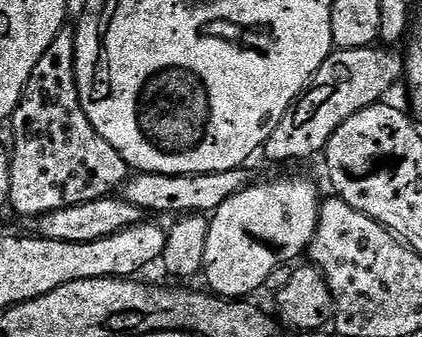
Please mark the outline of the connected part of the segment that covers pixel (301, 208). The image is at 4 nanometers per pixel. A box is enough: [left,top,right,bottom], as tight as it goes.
[202,178,322,298]

